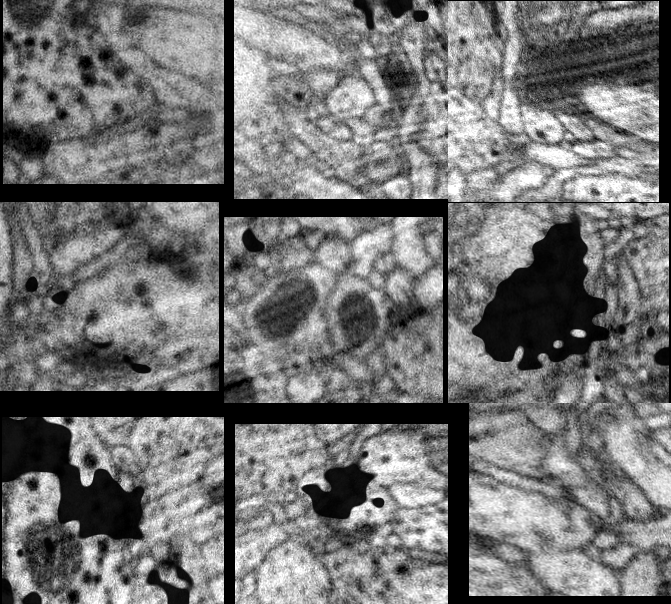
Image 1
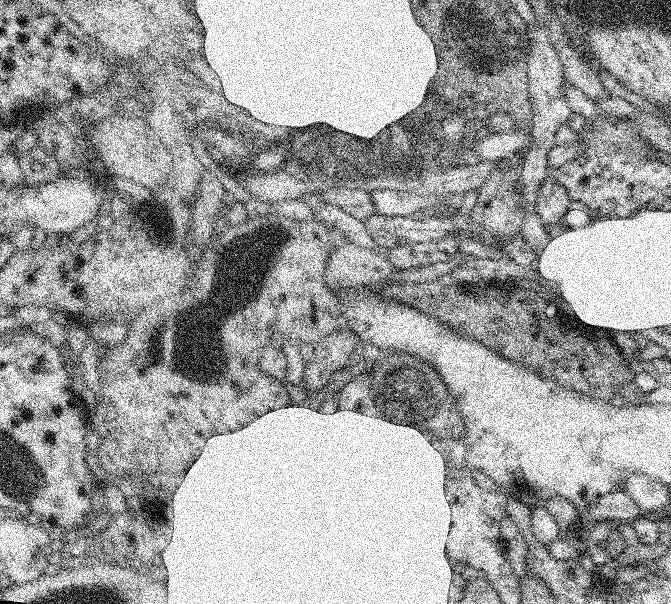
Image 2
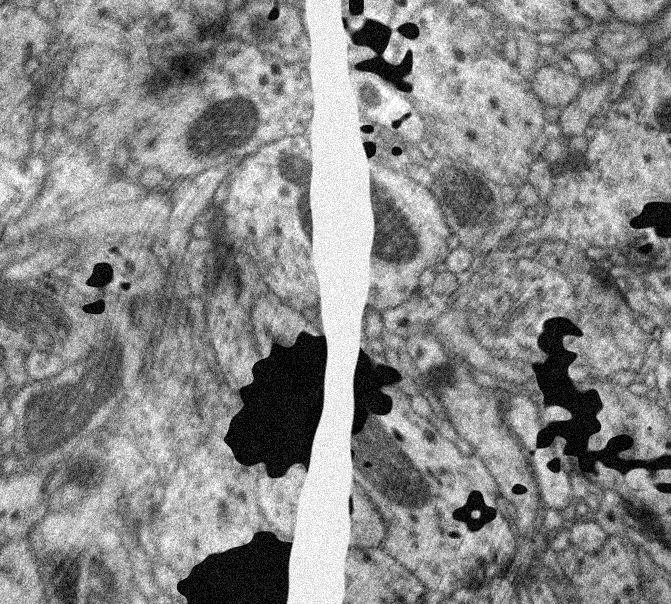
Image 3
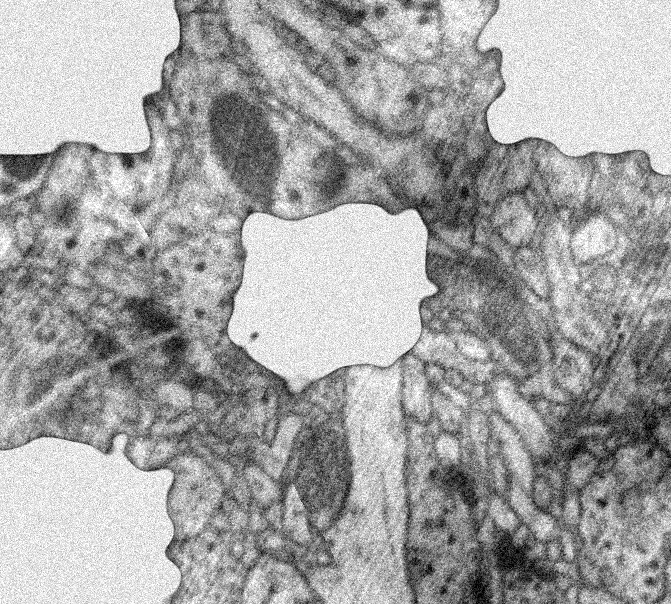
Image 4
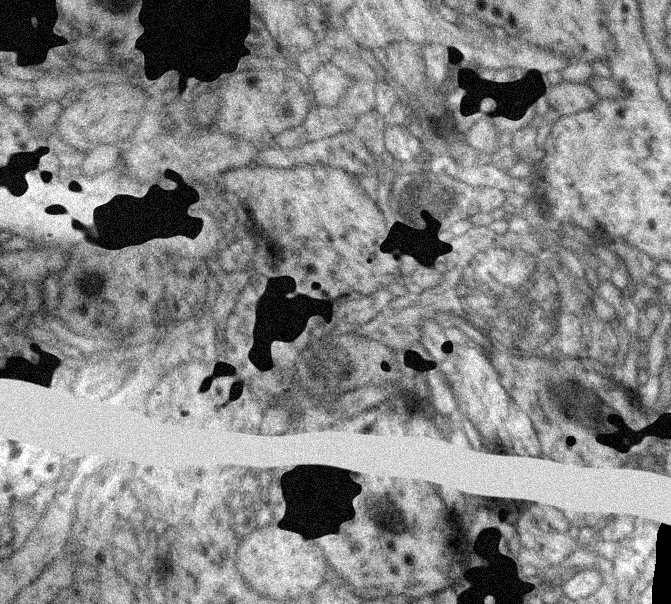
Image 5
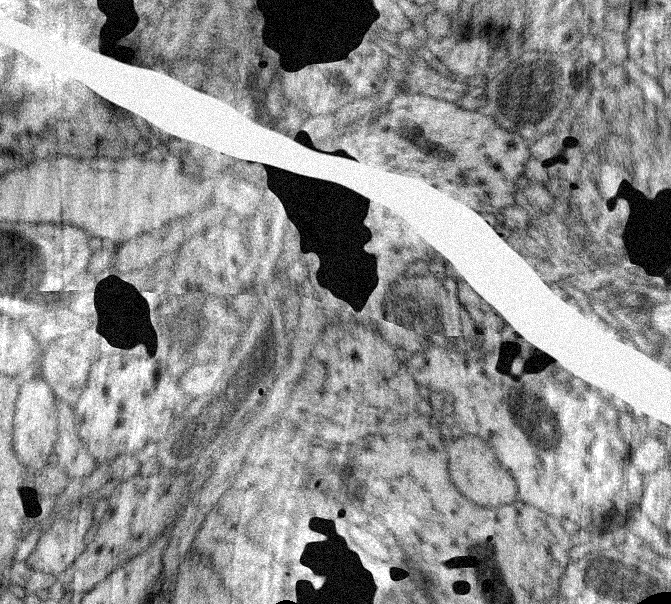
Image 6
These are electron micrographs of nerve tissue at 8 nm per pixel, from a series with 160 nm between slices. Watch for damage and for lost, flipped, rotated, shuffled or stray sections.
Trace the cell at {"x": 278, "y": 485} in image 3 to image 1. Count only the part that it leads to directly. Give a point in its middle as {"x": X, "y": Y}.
{"x": 295, "y": 585}

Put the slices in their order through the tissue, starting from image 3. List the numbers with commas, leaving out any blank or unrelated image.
3, 6, 5, 4, 2, 1

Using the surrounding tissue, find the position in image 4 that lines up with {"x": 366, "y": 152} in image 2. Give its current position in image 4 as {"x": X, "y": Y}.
{"x": 509, "y": 313}

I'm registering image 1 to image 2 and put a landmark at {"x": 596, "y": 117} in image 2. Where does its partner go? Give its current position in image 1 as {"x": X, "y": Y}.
{"x": 587, "y": 142}

